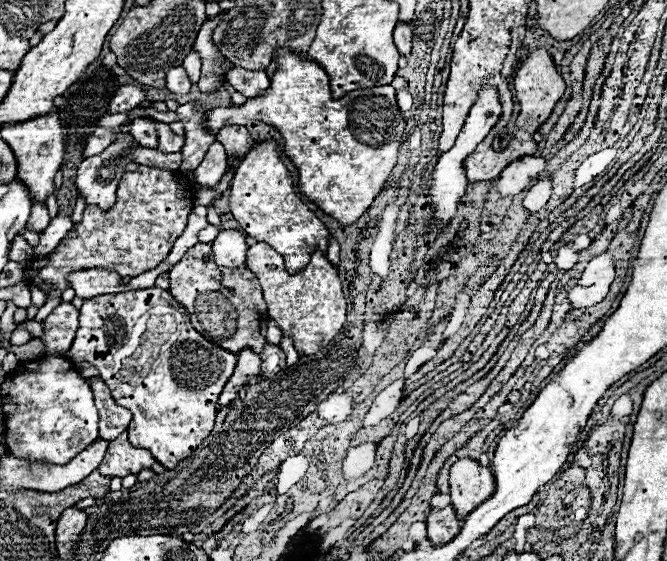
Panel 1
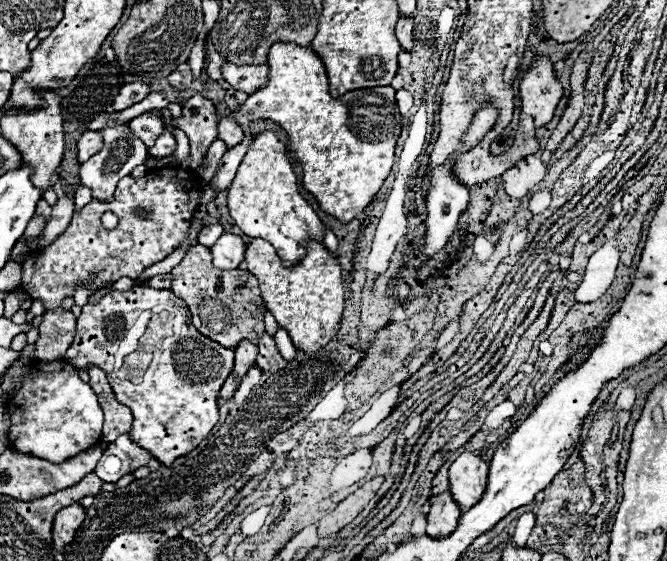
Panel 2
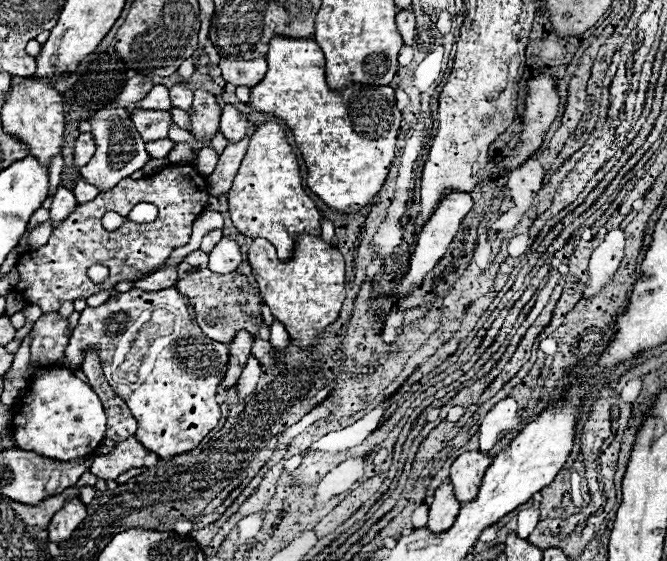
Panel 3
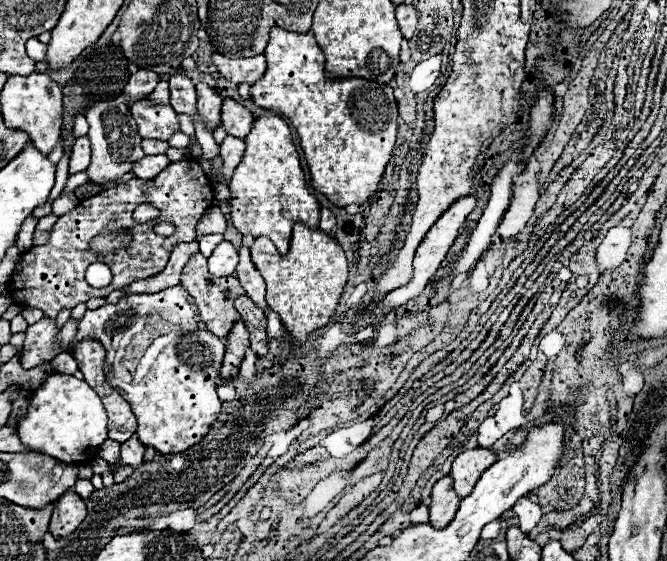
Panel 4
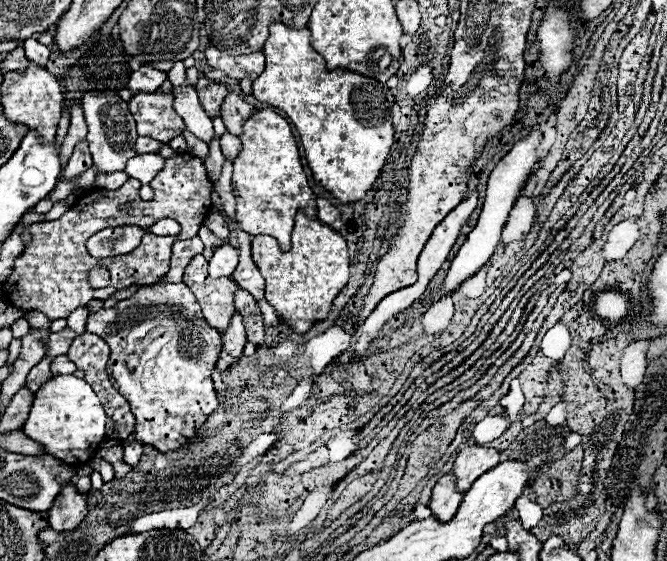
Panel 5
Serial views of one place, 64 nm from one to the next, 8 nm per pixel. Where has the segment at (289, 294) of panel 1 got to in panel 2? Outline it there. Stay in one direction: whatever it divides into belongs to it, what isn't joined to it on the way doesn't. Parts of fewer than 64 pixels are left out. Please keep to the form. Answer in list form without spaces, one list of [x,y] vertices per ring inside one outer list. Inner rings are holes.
[[[254,240],[246,250],[246,270],[258,278],[266,308],[276,318],[278,326],[290,334],[298,350],[312,354],[334,338],[342,322],[346,298],[338,258],[332,256],[322,244],[308,240],[306,258],[298,266],[280,268],[280,258],[274,246],[264,240]]]

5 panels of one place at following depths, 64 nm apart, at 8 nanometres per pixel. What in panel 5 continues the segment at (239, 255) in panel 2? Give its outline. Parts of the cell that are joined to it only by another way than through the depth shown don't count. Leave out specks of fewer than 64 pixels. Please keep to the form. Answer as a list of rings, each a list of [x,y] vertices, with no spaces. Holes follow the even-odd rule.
[[[222,244],[218,250],[214,250],[212,260],[208,262],[208,272],[212,278],[220,276],[232,276],[232,272],[238,266],[238,250],[230,244]]]

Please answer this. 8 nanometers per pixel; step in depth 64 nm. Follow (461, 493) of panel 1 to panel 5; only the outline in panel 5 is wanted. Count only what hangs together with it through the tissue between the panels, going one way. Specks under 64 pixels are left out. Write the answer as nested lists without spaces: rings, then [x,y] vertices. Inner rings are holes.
[[[470,446],[460,450],[456,462],[454,462],[454,476],[456,476],[456,488],[458,492],[466,494],[474,480],[482,476],[482,472],[488,472],[494,468],[494,464],[500,464],[500,452],[496,448],[486,446]]]

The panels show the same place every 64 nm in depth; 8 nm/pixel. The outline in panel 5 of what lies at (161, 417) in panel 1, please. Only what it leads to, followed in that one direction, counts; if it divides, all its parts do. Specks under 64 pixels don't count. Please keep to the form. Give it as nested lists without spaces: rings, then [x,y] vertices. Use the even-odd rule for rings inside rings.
[[[184,282],[144,286],[132,298],[120,300],[112,308],[90,312],[86,320],[86,332],[98,334],[108,342],[110,360],[106,370],[114,388],[118,388],[118,392],[122,392],[132,406],[132,414],[136,416],[136,438],[142,444],[150,444],[160,452],[170,452],[196,438],[208,416],[220,404],[210,376],[222,352],[222,338],[206,324],[194,294]]]

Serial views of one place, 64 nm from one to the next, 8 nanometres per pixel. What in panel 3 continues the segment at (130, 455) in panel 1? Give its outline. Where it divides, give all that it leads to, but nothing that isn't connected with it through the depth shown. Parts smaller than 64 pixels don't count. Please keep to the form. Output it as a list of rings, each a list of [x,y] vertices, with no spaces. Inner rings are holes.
[[[130,436],[122,442],[116,442],[110,454],[98,456],[90,472],[102,480],[116,480],[120,474],[124,474],[130,468],[142,468],[146,456],[148,450],[134,436]]]

